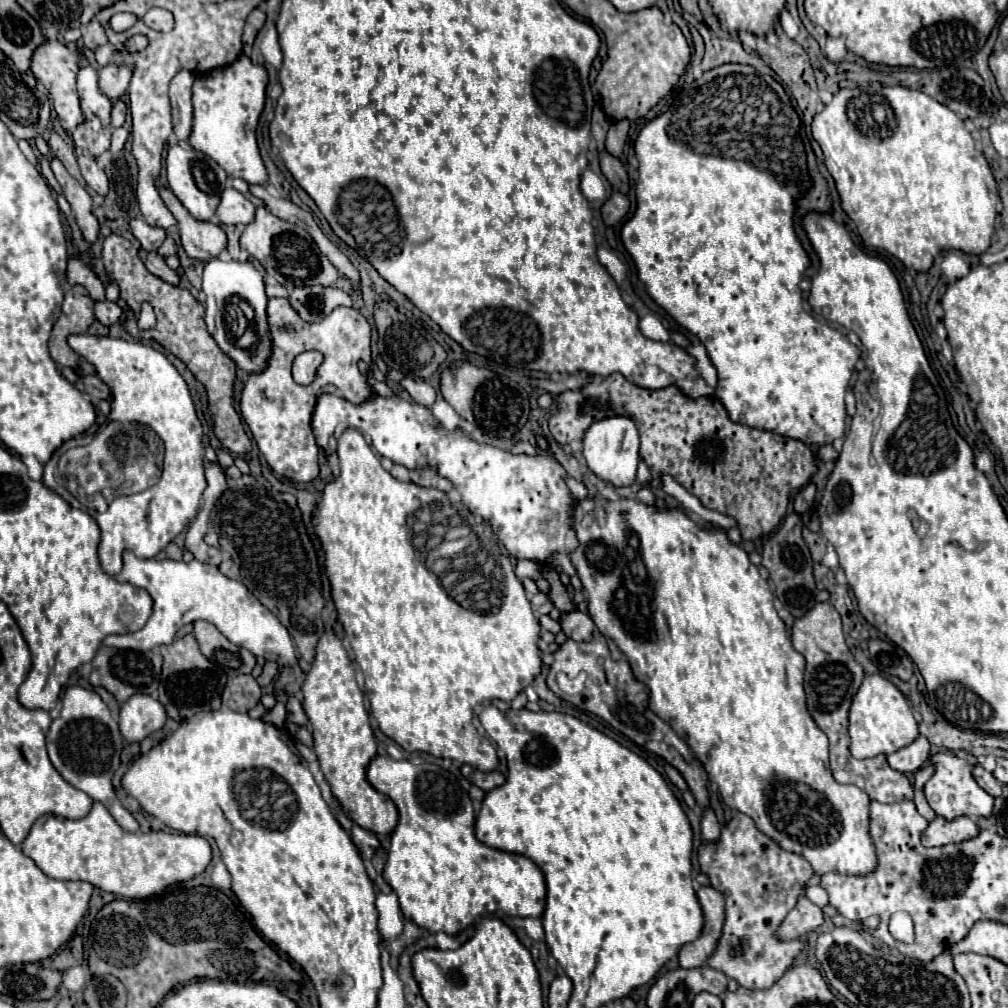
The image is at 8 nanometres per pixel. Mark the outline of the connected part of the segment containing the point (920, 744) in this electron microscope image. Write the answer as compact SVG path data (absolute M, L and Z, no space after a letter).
M919 735L911 745L887 755L887 761L893 769L901 771L901 773L913 773L919 771L931 757L931 743L927 741L927 737Z

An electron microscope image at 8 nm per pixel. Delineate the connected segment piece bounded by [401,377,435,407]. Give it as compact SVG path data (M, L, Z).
M405 377L405 379L401 381L401 385L409 391L409 395L411 395L419 405L431 407L431 405L435 403L435 389L433 389L429 383L425 383L425 381L423 381L423 383L417 383L417 381Z

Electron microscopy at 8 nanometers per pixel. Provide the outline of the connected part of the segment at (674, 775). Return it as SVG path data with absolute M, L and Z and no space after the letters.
M665 765L665 773L667 773L667 777L669 777L669 781L677 787L677 789L681 789L681 791L687 791L689 787L687 787L687 783L685 783L685 779L681 777L681 773L675 769L675 767L671 767L671 765Z

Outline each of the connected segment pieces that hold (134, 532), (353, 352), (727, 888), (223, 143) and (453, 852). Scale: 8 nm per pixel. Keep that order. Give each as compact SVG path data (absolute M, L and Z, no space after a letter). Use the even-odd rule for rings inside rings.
M69 335L67 341L79 357L95 367L99 379L109 387L111 413L107 419L124 424L143 423L151 427L165 445L161 479L141 493L117 497L105 513L95 515L95 521L101 529L101 567L105 573L117 575L121 571L123 547L141 559L155 557L195 519L201 493L207 485L203 475L203 429L195 415L185 379L163 353L143 343L129 343L123 339L95 335Z
M281 297L269 299L267 323L271 331L271 357L263 371L249 373L245 377L239 399L241 413L269 467L291 481L309 483L319 473L317 465L319 447L311 427L311 415L319 389L331 383L339 391L343 391L343 397L351 403L363 403L375 395L373 387L367 381L369 377L373 377L369 349L371 327L365 315L353 307L339 307L321 323L307 325L305 321L299 321L299 317L295 317L295 311L291 309L289 301ZM281 325L287 325L291 331L281 331ZM311 349L321 351L325 361L319 367L315 381L311 385L301 386L291 377L291 363L299 353ZM359 361L367 363L369 367L367 373L359 371Z
M735 811L733 819L721 829L721 837L717 841L703 841L697 849L697 859L701 871L709 877L711 885L723 893L725 897L725 925L723 933L717 941L713 955L707 959L711 969L725 973L727 977L735 979L745 989L769 989L783 973L795 965L799 953L807 947L805 941L793 939L783 941L777 937L777 927L783 923L787 913L795 907L799 897L805 893L807 881L813 877L813 869L803 855L791 853L781 849L773 839L763 835L751 817Z
M241 53L231 65L197 75L193 83L193 127L189 135L191 147L201 149L231 177L241 177L247 183L267 181L267 171L255 139L255 127L265 105L265 87L265 67L255 65L245 53Z
M377 755L367 767L367 781L379 793L387 795L399 809L399 823L391 835L383 877L397 893L401 911L407 919L413 919L419 927L425 927L431 933L445 931L447 935L457 935L461 929L475 923L479 915L493 915L497 911L511 917L543 915L547 887L541 869L523 855L487 847L475 837L473 805L469 793L459 785L455 777L451 779L447 771L441 771L439 777L433 769L427 773L419 771L407 759L395 761L387 755Z

